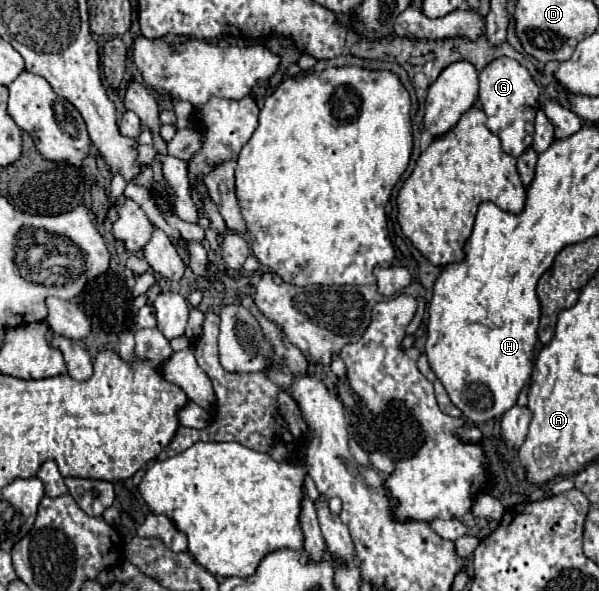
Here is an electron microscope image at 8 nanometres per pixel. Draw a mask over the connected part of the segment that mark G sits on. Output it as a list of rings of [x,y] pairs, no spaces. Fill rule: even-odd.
[[[498,57],[492,63],[488,63],[486,69],[480,73],[478,101],[488,117],[486,125],[492,133],[500,137],[502,151],[512,155],[514,159],[518,159],[522,153],[526,153],[532,147],[536,109],[540,109],[538,97],[540,97],[540,91],[532,75],[516,59]]]

